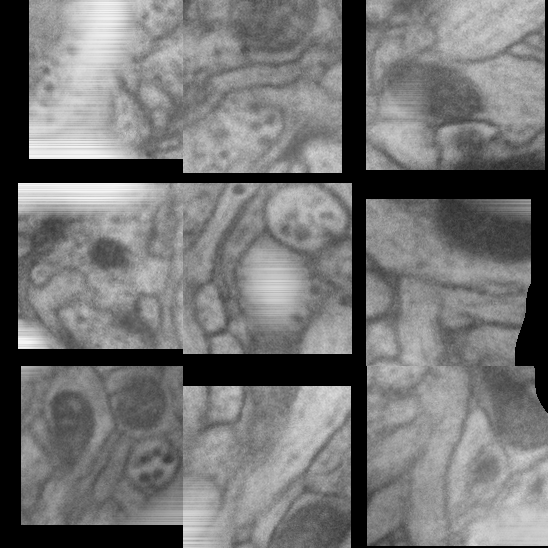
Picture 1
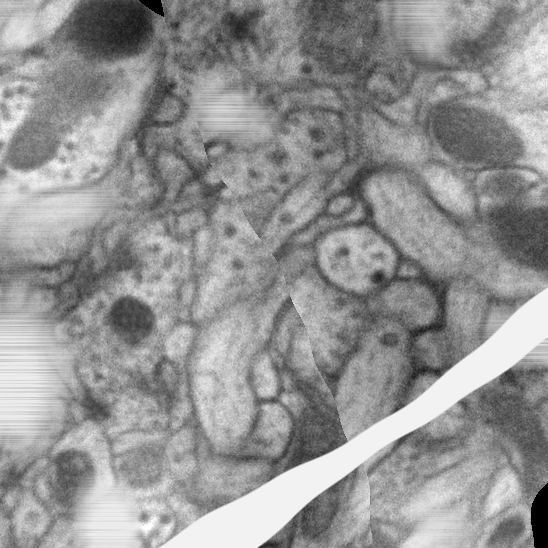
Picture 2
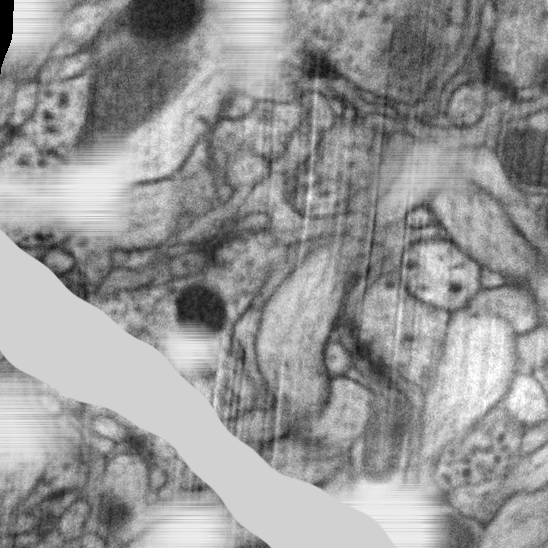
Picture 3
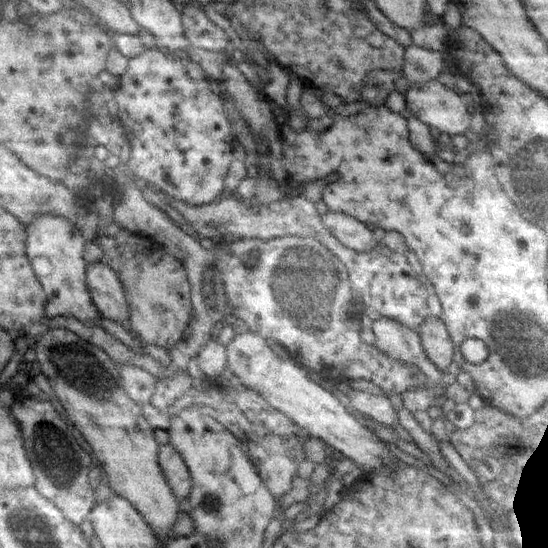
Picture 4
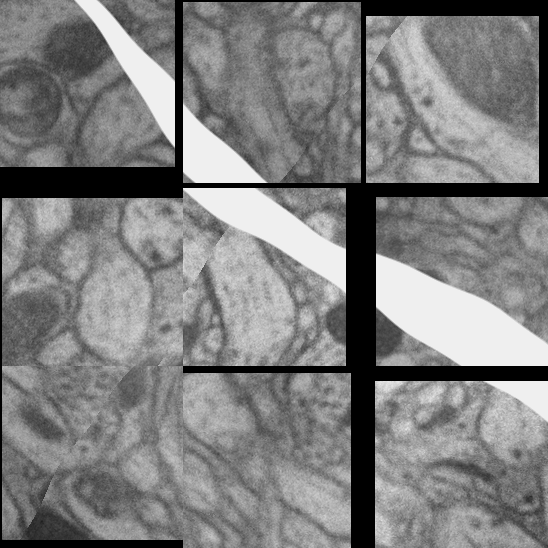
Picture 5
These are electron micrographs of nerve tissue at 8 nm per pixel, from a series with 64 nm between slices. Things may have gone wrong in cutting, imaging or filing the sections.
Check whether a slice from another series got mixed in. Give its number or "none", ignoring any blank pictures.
4

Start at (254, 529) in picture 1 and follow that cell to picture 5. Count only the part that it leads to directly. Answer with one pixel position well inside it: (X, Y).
(141, 466)

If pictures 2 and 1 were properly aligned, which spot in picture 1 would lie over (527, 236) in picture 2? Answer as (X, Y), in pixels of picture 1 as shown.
(479, 220)

